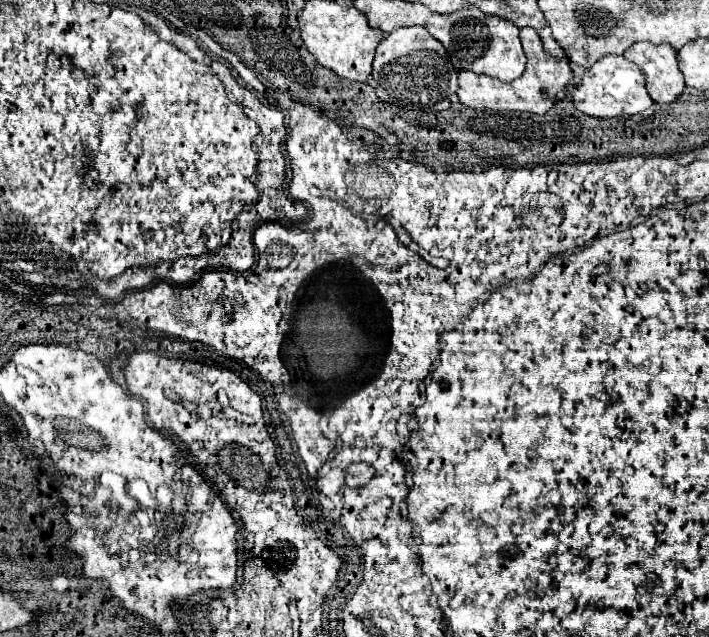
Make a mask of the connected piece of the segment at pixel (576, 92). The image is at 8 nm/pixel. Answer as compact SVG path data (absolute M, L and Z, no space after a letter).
M615 55L603 57L601 61L597 61L593 67L585 71L581 81L571 91L571 101L581 113L591 117L635 115L653 105L651 97L647 95L645 77L641 69L637 69L637 65L627 61L625 57L615 57Z

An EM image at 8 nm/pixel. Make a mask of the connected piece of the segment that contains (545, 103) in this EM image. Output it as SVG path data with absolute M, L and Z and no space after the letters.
M525 27L521 29L521 43L527 55L527 69L525 73L511 81L511 83L503 83L485 75L477 75L473 71L461 71L457 77L457 97L463 105L471 107L471 109L493 109L493 111L527 111L527 113L537 113L543 115L547 109L553 107L553 103L557 101L557 95L569 87L569 83L573 81L573 73L569 67L569 59L567 57L553 57L543 49L543 41L541 37L531 29Z

